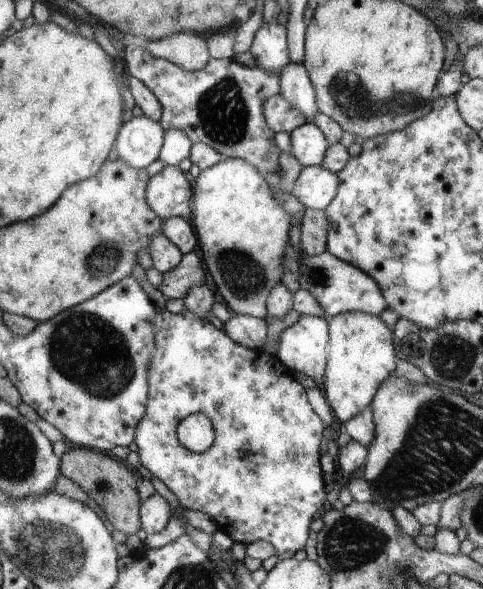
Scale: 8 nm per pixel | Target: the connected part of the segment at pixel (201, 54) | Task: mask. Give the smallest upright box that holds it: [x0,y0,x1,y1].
[147,32,211,71]

